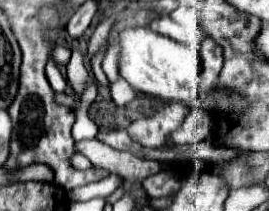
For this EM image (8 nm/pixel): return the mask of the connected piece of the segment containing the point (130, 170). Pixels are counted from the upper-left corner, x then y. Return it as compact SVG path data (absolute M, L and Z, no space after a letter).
M82 140L74 144L76 152L84 154L92 164L108 168L116 174L120 174L124 180L130 182L142 182L144 178L148 178L150 174L156 174L162 170L162 166L156 160L140 160L136 156L132 156L130 152L122 152L116 150L100 140Z

